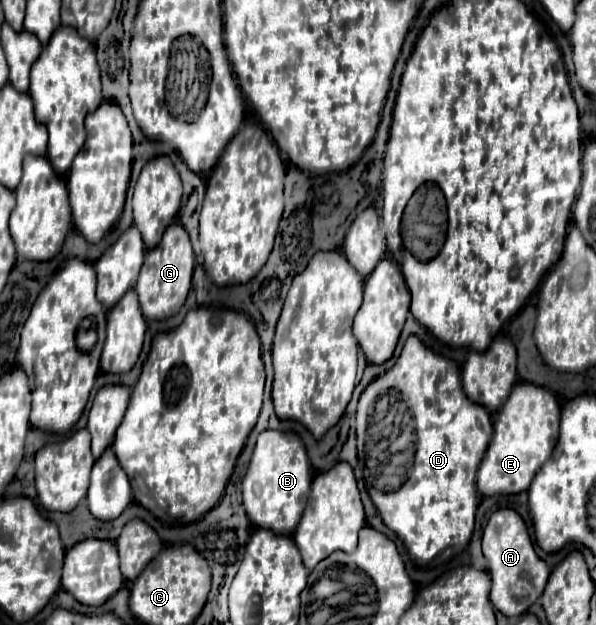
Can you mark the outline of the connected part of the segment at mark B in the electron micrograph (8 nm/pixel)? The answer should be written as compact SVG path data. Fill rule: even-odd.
M280 431L260 433L248 471L242 481L242 505L252 525L268 529L276 535L290 537L310 497L310 485L312 485L312 469L300 437L294 433L280 433Z

